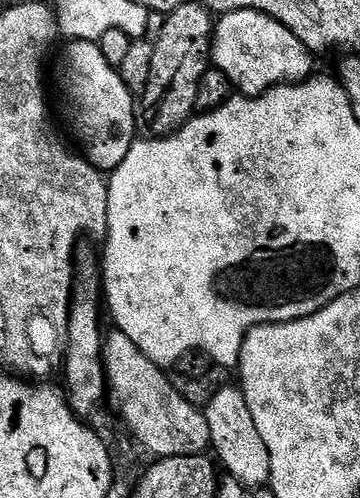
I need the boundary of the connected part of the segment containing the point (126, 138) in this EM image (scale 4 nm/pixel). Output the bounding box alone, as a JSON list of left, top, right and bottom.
[64,39,137,173]

